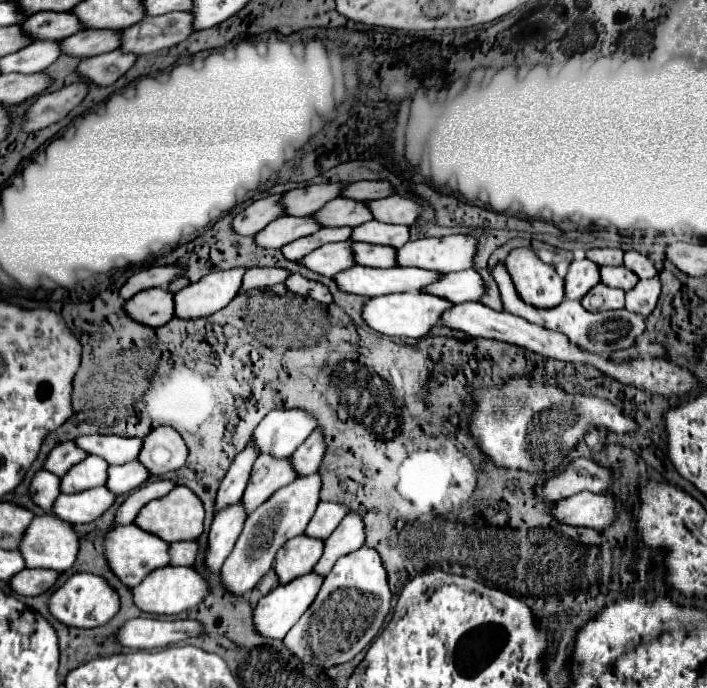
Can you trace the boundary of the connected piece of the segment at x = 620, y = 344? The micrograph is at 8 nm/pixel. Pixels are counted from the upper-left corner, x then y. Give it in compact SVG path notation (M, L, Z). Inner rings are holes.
M497 265L491 271L493 279L499 285L499 295L501 295L501 303L503 303L503 311L517 315L517 317L525 317L525 321L531 321L539 327L547 327L551 331L559 331L563 333L573 345L579 345L579 349L587 349L589 353L607 357L613 351L619 349L627 349L635 343L635 339L645 331L645 317L639 317L635 313L629 313L627 309L619 309L619 311L603 311L603 313L589 313L581 307L579 301L569 301L563 299L561 305L553 307L553 309L535 309L527 303L521 301L521 297L515 293L515 287L509 279L509 273L505 271L503 265ZM597 335L597 337L595 337Z

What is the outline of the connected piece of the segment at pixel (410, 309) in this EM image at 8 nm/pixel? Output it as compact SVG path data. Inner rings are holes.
M393 293L383 297L371 297L363 301L361 317L363 321L377 333L391 335L391 337L425 337L437 323L445 309L449 309L451 303L425 293Z

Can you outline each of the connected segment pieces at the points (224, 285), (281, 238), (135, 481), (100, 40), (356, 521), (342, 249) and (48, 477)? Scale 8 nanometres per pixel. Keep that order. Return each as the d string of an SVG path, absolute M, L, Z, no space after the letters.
M245 269L213 271L199 283L183 287L173 295L175 317L179 319L199 319L209 317L223 309L239 291Z
M279 217L275 221L271 221L265 229L261 229L259 233L255 233L255 245L261 249L281 249L283 245L299 239L299 237L307 237L311 233L315 233L317 229L321 229L321 225L317 221L313 221L311 217Z
M133 461L129 465L109 467L105 487L111 489L111 493L115 493L115 495L127 495L133 489L141 487L147 479L149 479L147 469L143 469L143 465L139 465L139 461Z
M111 29L101 31L79 31L71 37L65 37L59 41L63 45L63 55L71 57L93 57L107 51L119 49L119 35Z
M357 513L345 515L345 519L339 523L339 527L325 541L325 551L323 551L321 559L317 561L313 573L319 573L325 577L333 569L333 565L337 563L339 557L361 549L363 543L365 543L365 527L363 527L361 517Z
M343 241L343 243L327 243L321 245L319 249L315 249L313 253L309 253L307 257L299 259L299 263L319 275L325 277L333 277L335 273L349 269L353 263L353 255L351 255L351 241Z
M49 471L35 473L29 485L29 495L35 505L39 505L45 513L49 513L53 507L53 501L59 495L59 477Z

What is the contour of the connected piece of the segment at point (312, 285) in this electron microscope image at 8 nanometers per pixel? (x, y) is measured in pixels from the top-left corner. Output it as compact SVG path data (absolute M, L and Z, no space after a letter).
M289 275L285 285L287 285L287 289L291 293L297 293L301 297L311 297L311 299L323 303L323 305L329 305L333 301L333 297L331 297L331 293L329 293L329 289L325 285L321 285L317 281L309 281L309 279L301 277L301 275Z

